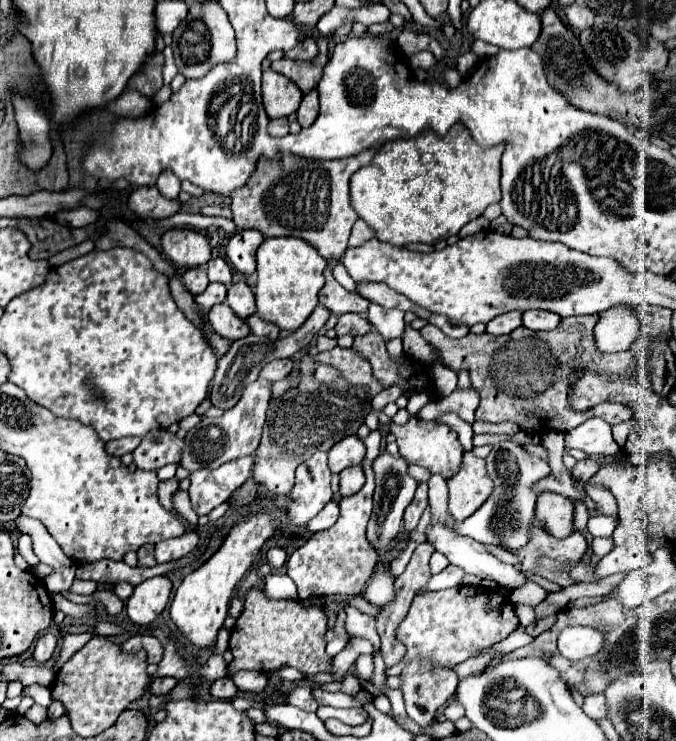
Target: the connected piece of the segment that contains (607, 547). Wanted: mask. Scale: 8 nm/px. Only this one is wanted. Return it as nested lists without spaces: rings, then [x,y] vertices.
[[[595,537],[593,543],[591,543],[591,547],[593,547],[593,553],[597,557],[603,557],[603,555],[607,555],[615,547],[615,543],[613,543],[611,537]]]

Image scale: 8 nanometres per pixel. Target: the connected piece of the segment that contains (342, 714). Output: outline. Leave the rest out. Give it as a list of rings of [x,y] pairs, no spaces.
[[[317,709],[317,717],[321,721],[325,719],[339,719],[345,725],[361,725],[367,721],[367,713],[363,709]]]

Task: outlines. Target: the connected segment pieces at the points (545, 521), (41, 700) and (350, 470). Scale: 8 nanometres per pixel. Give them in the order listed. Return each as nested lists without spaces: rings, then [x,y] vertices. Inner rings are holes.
[[[541,493],[537,499],[537,523],[553,537],[563,539],[575,531],[573,511],[573,501],[563,495]]]
[[[31,685],[31,687],[27,687],[27,689],[25,689],[25,693],[27,693],[29,697],[33,697],[37,705],[43,705],[43,707],[49,707],[49,705],[51,705],[51,693],[49,693],[49,689],[47,689],[47,687]]]
[[[359,465],[347,467],[345,471],[339,473],[339,477],[341,477],[341,481],[339,481],[339,493],[343,497],[347,497],[351,493],[357,493],[363,487],[363,483],[365,483],[365,475],[363,475],[363,469]]]

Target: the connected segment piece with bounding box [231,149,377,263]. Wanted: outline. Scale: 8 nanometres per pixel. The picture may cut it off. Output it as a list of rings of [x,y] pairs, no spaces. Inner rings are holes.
[[[377,149],[357,157],[317,161],[295,155],[259,159],[249,183],[231,193],[233,221],[237,229],[259,229],[265,237],[301,237],[309,241],[327,263],[341,261],[357,213],[349,203],[349,177],[369,165]],[[327,171],[327,183],[325,183]]]

